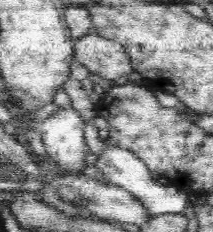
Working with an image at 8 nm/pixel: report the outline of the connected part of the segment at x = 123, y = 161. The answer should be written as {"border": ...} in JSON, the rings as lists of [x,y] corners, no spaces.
{"border":[[[94,119],[86,123],[84,135],[88,143],[87,148],[90,163],[99,170],[101,175],[107,178],[107,181],[126,189],[136,198],[139,198],[143,206],[147,208],[147,212],[153,216],[163,213],[183,213],[183,210],[187,207],[187,203],[190,202],[185,190],[179,189],[179,187],[171,183],[159,184],[155,180],[155,175],[151,174],[135,154],[130,153],[129,150],[113,150],[112,153],[105,154],[105,157],[102,158],[101,154],[97,154],[101,152],[101,139],[99,139],[99,130],[95,127]]]}

